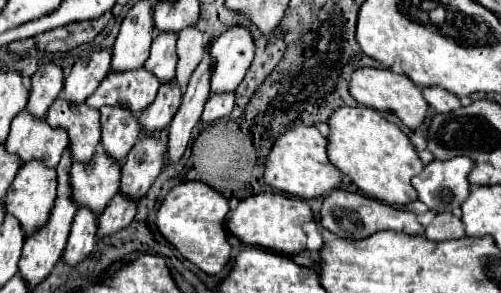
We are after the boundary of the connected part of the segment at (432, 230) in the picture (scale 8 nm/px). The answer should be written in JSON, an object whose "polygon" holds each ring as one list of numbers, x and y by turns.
{"polygon":[[451,211,439,213,427,227,425,237,431,241,449,241,449,239,463,239,465,227,459,215,453,215]]}

